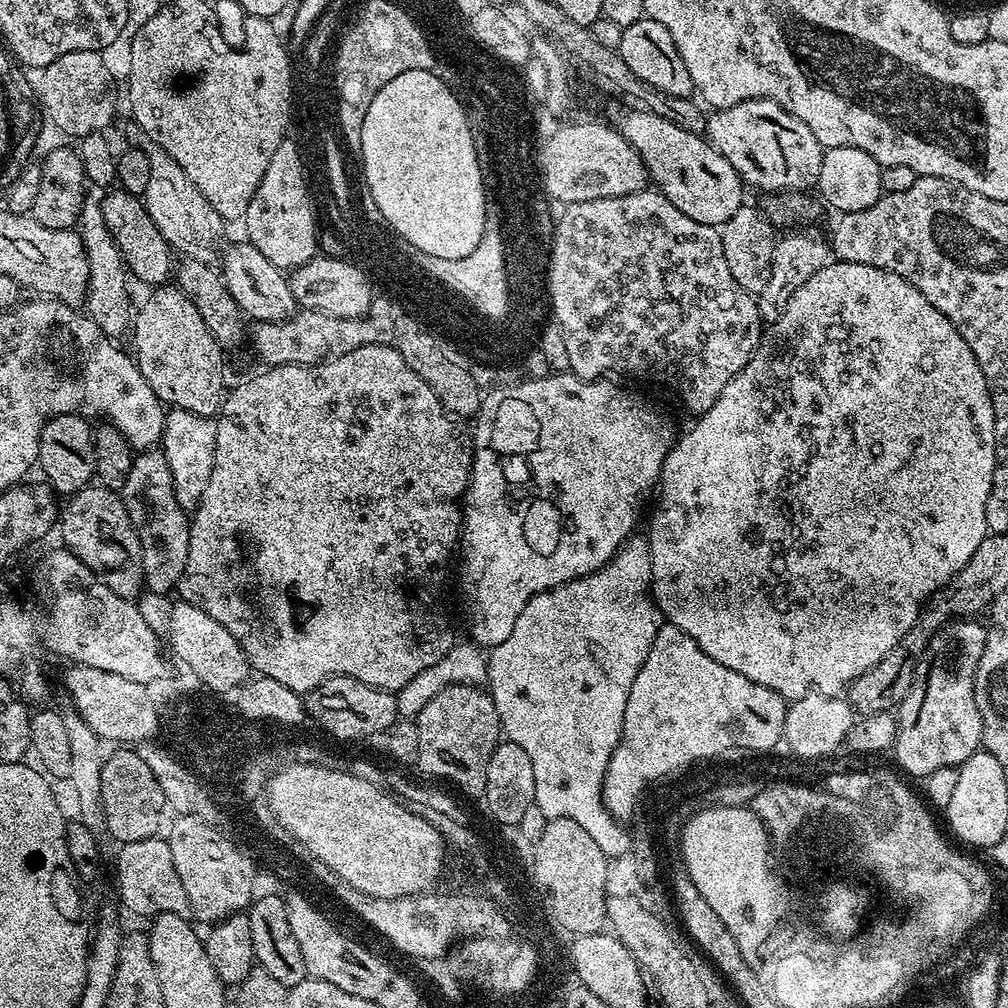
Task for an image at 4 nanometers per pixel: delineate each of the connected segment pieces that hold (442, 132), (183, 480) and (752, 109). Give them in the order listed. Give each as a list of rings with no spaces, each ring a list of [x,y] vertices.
[[[406,70],[406,74],[398,74],[398,78],[394,78],[394,82],[386,82],[386,86],[382,86],[382,90],[378,90],[374,102],[370,102],[370,110],[366,110],[366,122],[362,122],[361,154],[363,156],[363,181],[368,184],[374,202],[380,203],[384,208],[384,217],[393,222],[393,229],[401,233],[404,238],[409,239],[410,243],[420,244],[419,248],[423,248],[427,252],[450,254],[454,259],[464,258],[478,246],[486,222],[484,192],[480,189],[479,177],[475,174],[472,143],[466,138],[464,116],[459,116],[456,100],[449,98],[448,93],[443,91],[438,77],[426,70]]]
[[[173,408],[164,418],[162,451],[170,466],[170,478],[174,482],[174,498],[178,506],[194,510],[210,482],[216,453],[216,420],[211,416],[190,414],[181,408]]]
[[[747,100],[729,108],[715,109],[707,119],[707,139],[720,151],[722,158],[726,158],[726,162],[734,166],[734,170],[749,189],[761,188],[764,194],[775,194],[803,193],[817,187],[825,149],[821,148],[818,138],[814,138],[806,122],[794,118],[794,114],[790,114],[782,106],[772,100]]]

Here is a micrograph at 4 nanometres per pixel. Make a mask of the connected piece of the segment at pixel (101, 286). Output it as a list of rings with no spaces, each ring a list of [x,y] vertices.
[[[85,199],[80,211],[78,231],[86,250],[86,262],[90,266],[86,297],[87,311],[90,313],[92,320],[98,322],[100,329],[108,336],[113,338],[127,337],[130,332],[130,325],[134,320],[134,304],[132,308],[131,302],[128,301],[130,273],[124,267],[122,254],[106,226],[106,218],[102,218],[102,206],[99,199]]]

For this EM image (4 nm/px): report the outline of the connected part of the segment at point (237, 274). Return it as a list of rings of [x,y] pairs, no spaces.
[[[247,242],[236,244],[224,256],[222,275],[226,282],[226,290],[230,290],[230,298],[238,302],[240,311],[249,321],[268,321],[278,323],[280,320],[291,320],[298,311],[294,294],[290,294],[288,276],[270,258],[258,254],[258,250]]]

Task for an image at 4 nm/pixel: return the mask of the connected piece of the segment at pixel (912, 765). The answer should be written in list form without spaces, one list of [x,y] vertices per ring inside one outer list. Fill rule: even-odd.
[[[956,618],[932,635],[928,649],[914,668],[912,687],[898,705],[896,717],[896,742],[894,753],[900,763],[899,771],[912,776],[927,778],[934,770],[943,767],[959,769],[960,765],[982,748],[982,714],[978,714],[976,701],[976,667],[982,658],[987,627],[976,618]]]

